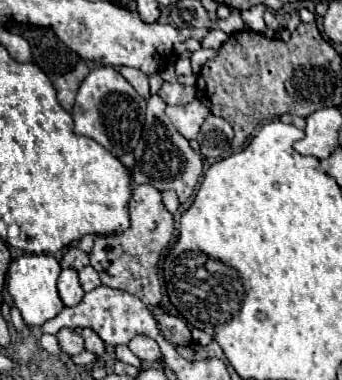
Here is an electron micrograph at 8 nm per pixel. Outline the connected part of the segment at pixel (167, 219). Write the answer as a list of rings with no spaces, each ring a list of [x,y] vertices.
[[[135,185],[127,205],[131,225],[123,233],[97,235],[93,245],[93,263],[91,267],[101,275],[103,285],[111,289],[123,289],[139,297],[145,305],[161,303],[161,285],[159,285],[159,255],[167,247],[173,235],[173,215],[165,209],[161,201],[161,191],[153,185]]]

